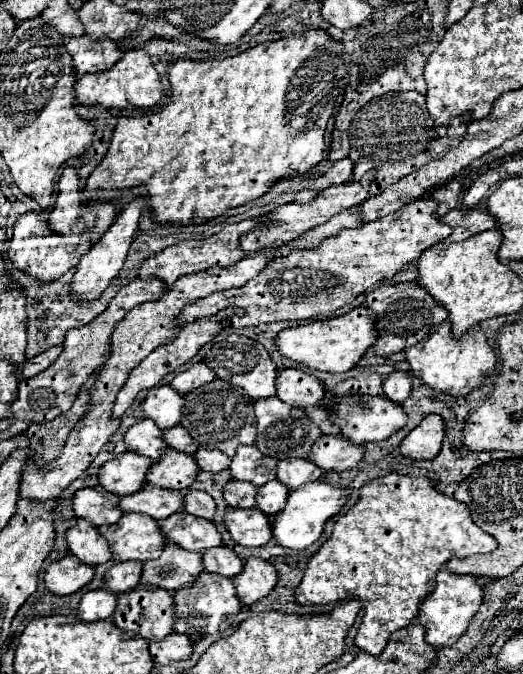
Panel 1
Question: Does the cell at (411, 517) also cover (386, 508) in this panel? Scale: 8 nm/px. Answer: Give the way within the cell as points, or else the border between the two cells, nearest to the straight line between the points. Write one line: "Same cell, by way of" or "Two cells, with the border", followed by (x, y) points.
Same cell, by way of (397, 518), (383, 512)

